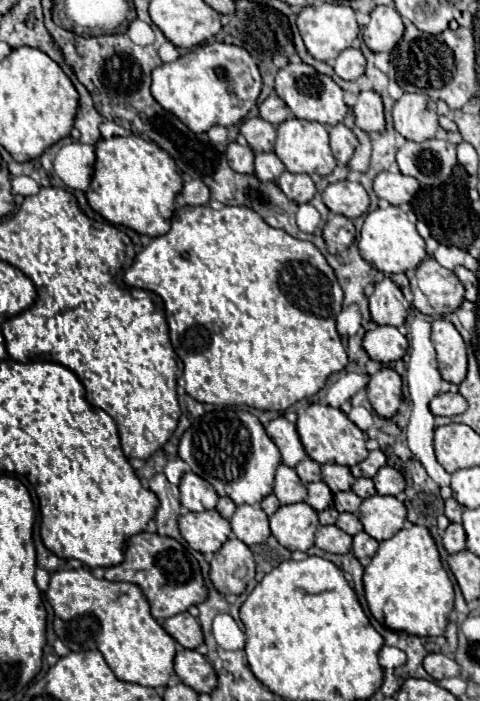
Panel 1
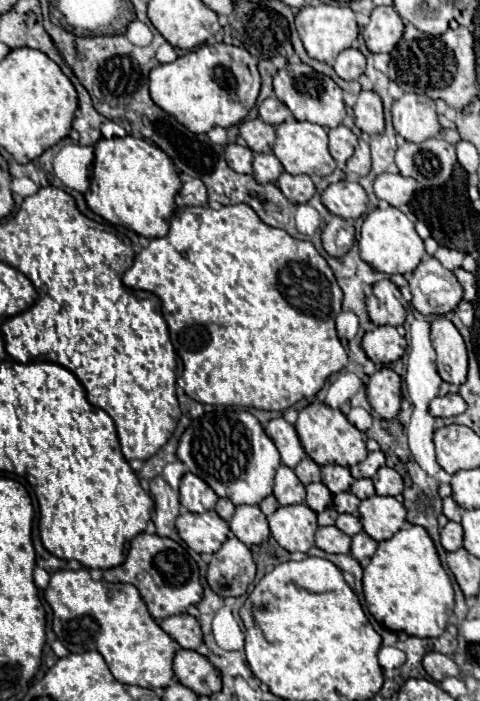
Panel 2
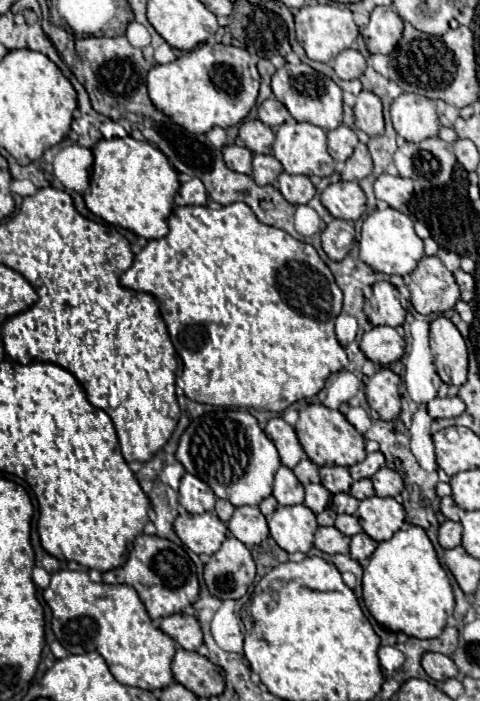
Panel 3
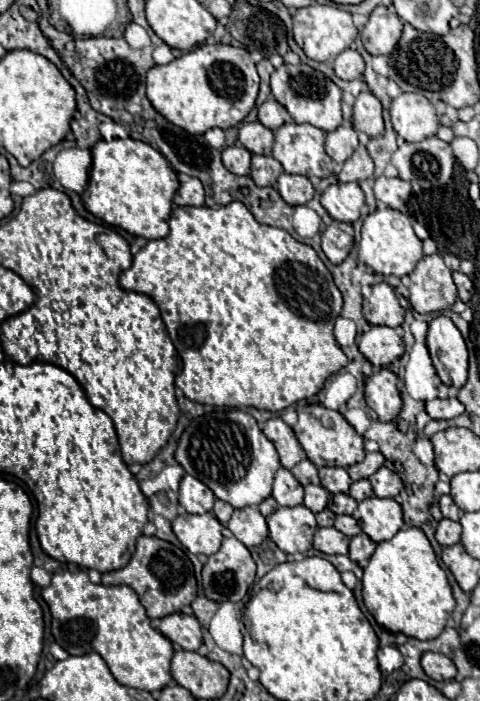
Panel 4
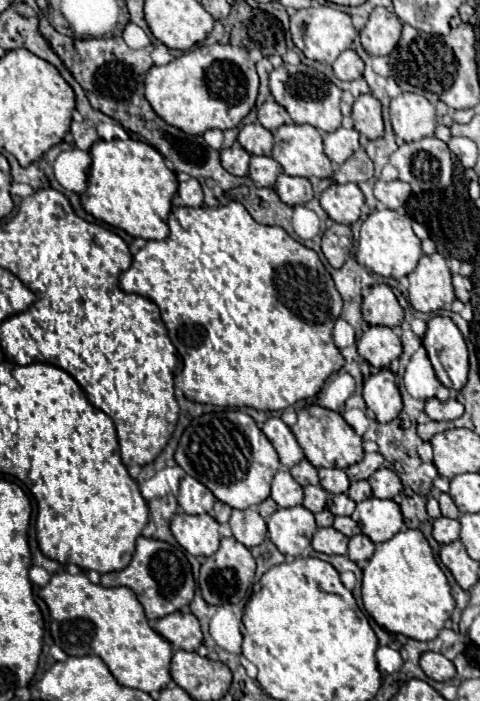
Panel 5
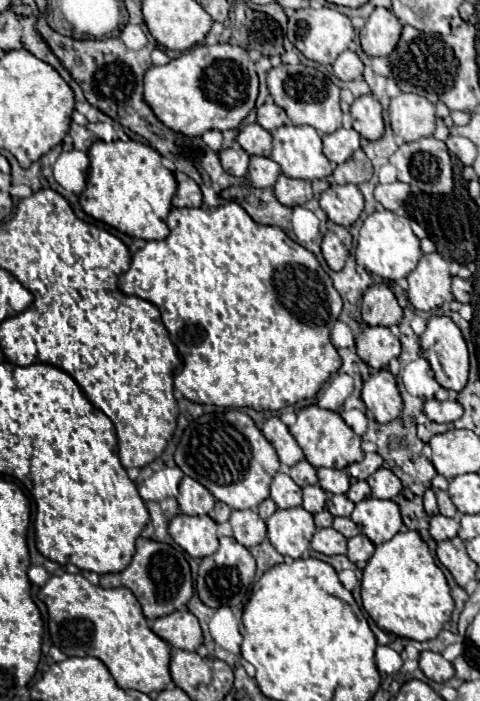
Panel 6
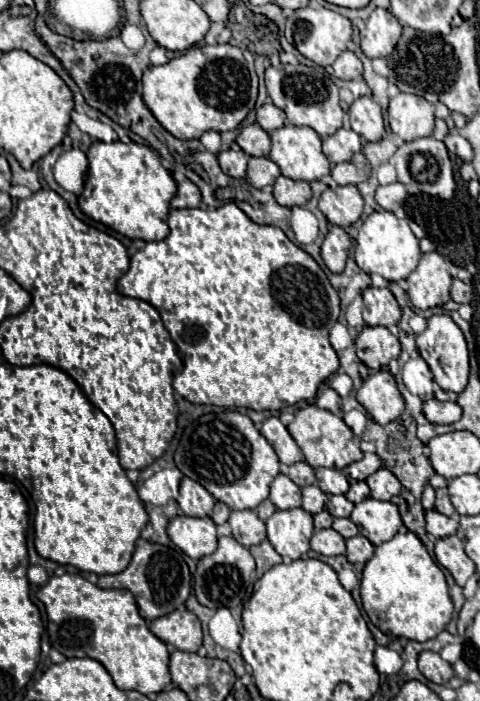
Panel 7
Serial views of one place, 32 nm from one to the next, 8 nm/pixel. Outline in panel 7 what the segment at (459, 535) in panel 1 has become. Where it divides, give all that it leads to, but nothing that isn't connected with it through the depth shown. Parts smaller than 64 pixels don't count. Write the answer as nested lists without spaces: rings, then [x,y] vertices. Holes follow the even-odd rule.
[[[426,510],[424,512],[424,518],[426,518],[426,530],[434,536],[434,538],[444,538],[444,536],[450,536],[450,534],[456,534],[456,528],[458,528],[458,518],[454,516],[444,516],[440,514],[438,510]]]

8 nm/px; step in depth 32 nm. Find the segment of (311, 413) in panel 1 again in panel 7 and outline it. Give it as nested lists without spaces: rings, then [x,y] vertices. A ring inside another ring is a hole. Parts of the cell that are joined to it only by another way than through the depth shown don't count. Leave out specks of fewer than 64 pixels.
[[[308,404],[296,412],[296,420],[288,424],[288,432],[292,432],[292,438],[300,446],[306,462],[312,468],[346,468],[348,464],[362,458],[360,450],[360,438],[344,424],[344,420],[328,410],[320,410],[314,404]]]

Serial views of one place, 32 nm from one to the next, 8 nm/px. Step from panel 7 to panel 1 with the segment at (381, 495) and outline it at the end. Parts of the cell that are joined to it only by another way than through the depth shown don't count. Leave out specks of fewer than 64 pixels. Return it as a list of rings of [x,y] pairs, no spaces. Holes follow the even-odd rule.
[[[384,466],[380,468],[380,472],[372,478],[374,480],[374,486],[376,486],[376,492],[378,494],[388,494],[388,496],[398,496],[402,490],[404,490],[404,478],[398,470],[390,468],[390,466]]]

